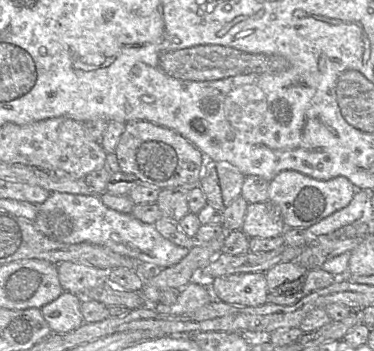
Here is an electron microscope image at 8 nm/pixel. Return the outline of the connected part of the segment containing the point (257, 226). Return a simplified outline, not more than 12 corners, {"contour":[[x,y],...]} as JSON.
{"contour":[[270,201],[248,203],[242,232],[274,238],[286,230]]}

